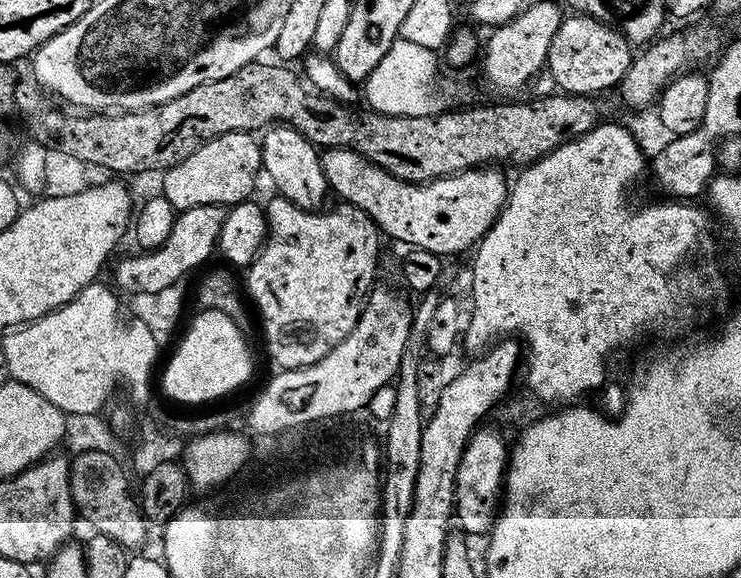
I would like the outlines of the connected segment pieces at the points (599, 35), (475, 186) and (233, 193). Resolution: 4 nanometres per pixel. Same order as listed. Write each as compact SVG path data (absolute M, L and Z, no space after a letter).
M568 14L561 22L558 34L554 34L554 42L550 42L546 72L552 75L561 93L595 97L596 92L615 89L628 73L633 59L633 45L619 28L603 24L592 16Z
M330 148L320 157L320 165L326 174L326 182L333 193L340 195L345 204L352 204L368 215L385 237L393 236L404 246L421 248L441 258L456 256L459 252L475 249L481 238L492 228L492 223L500 217L500 212L508 200L510 191L509 177L504 177L496 166L468 168L465 172L455 172L453 176L443 176L428 180L424 184L411 184L394 178L374 162L370 162L359 152L350 148Z
M231 132L206 141L202 146L198 146L198 150L194 150L194 154L190 154L190 158L182 158L182 162L167 169L164 172L162 195L168 199L170 206L174 206L178 210L190 206L210 206L211 204L231 206L249 199L253 195L252 187L255 186L256 179L261 179L261 176L260 140L250 132Z

